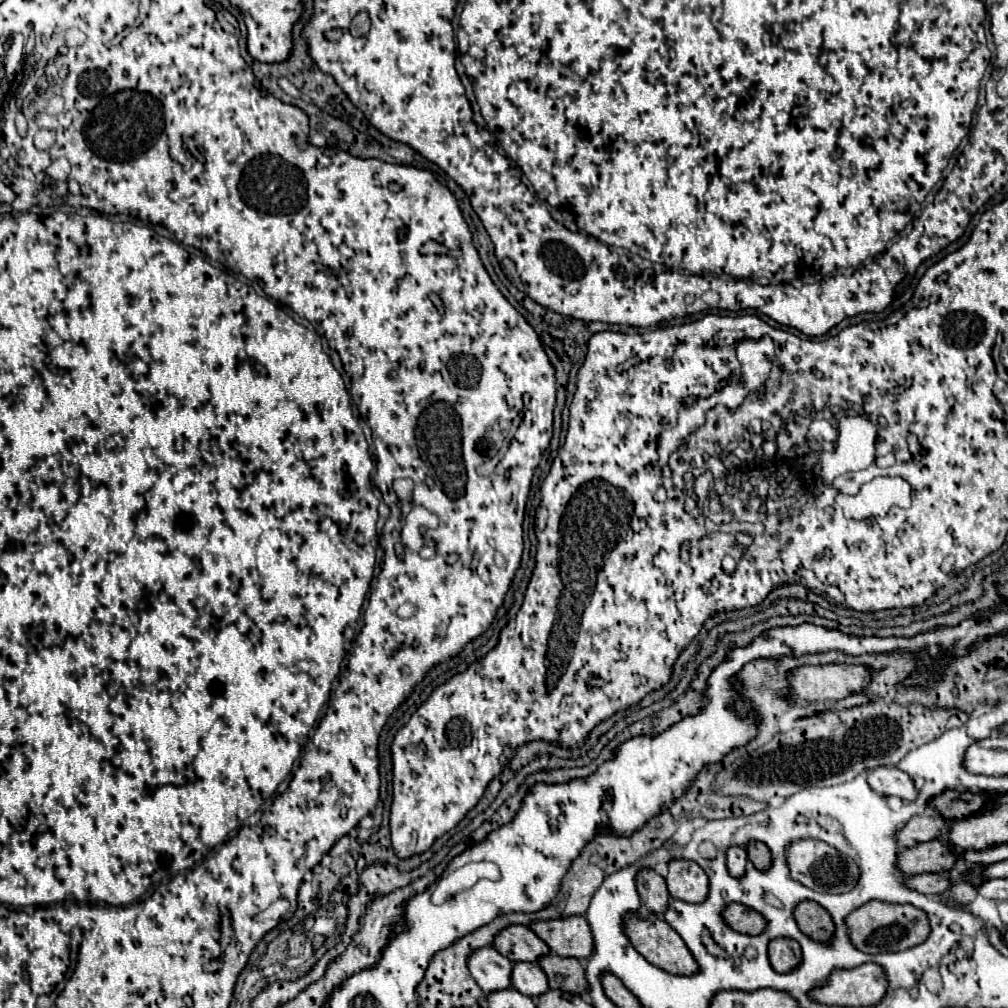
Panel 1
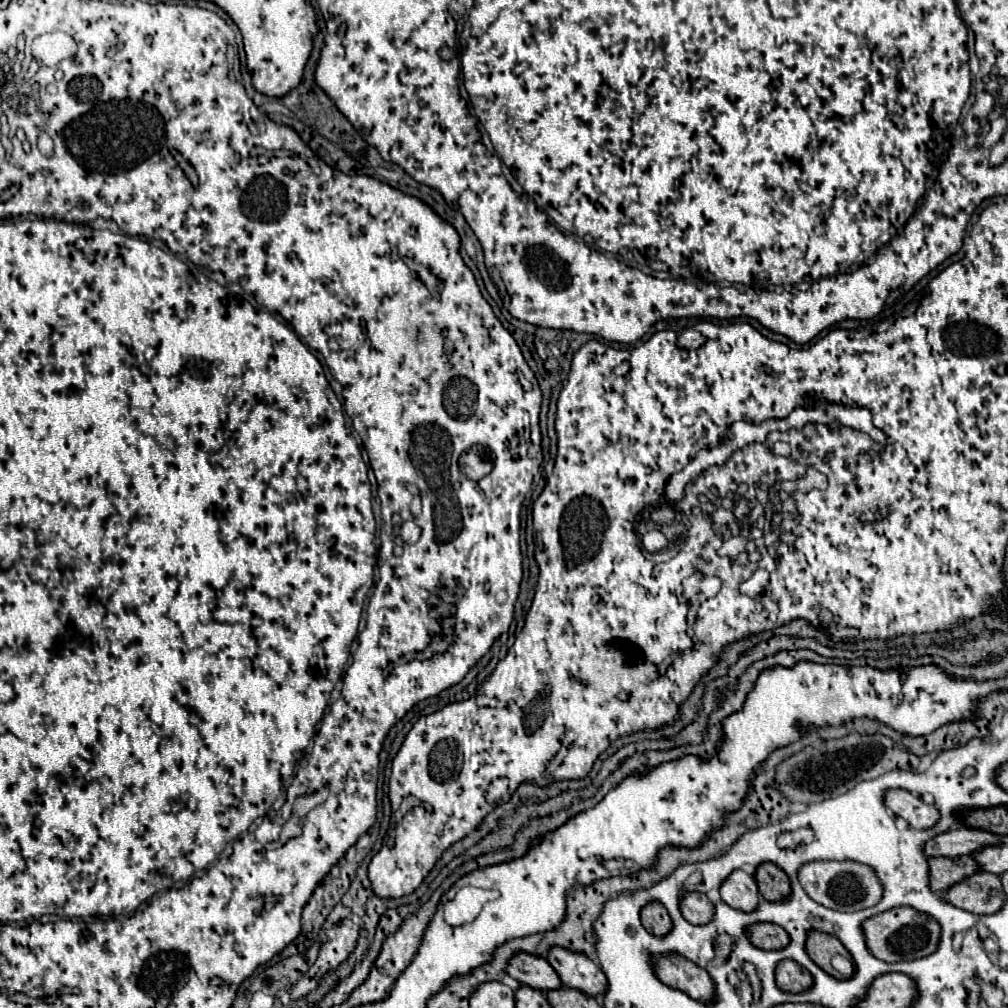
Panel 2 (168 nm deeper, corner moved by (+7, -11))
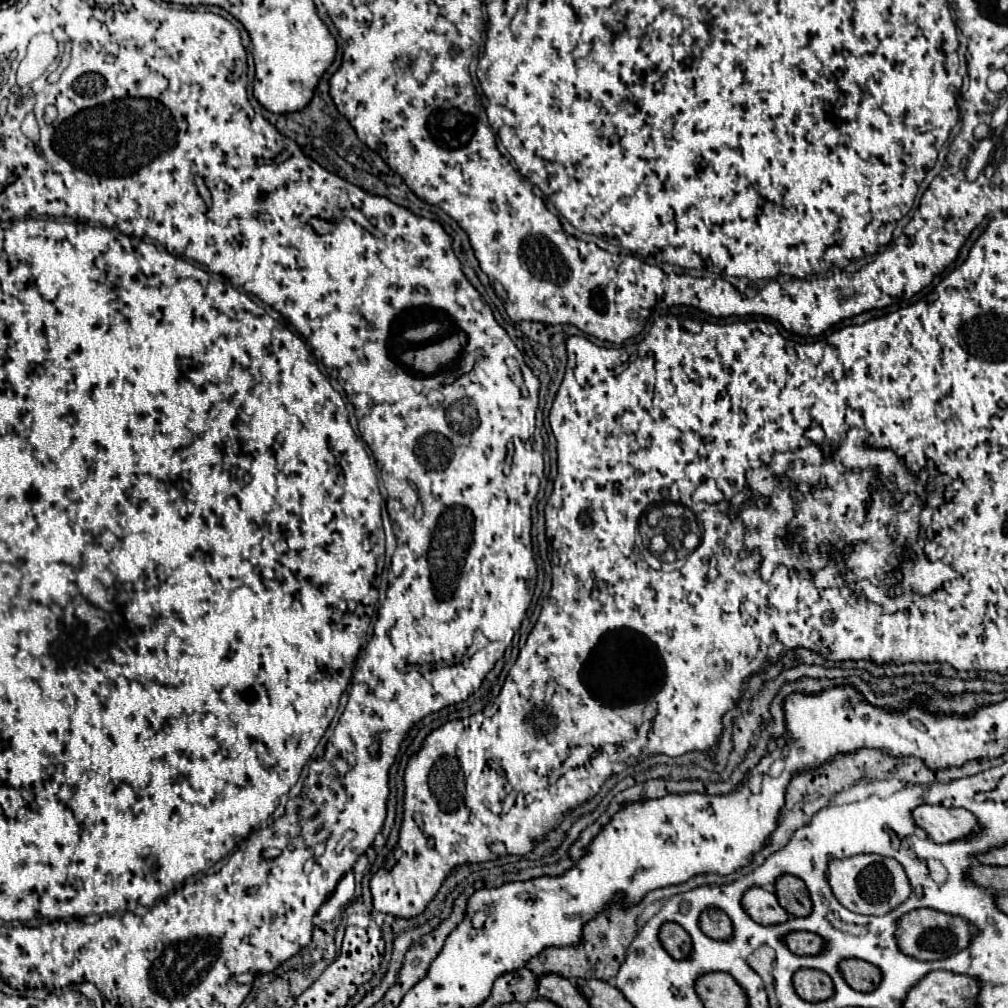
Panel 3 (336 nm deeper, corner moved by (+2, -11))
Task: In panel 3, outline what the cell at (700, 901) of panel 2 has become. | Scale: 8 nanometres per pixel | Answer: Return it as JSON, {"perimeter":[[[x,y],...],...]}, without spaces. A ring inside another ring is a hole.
{"perimeter":[[[707,909],[701,915],[701,929],[707,937],[717,939],[717,941],[725,941],[731,939],[733,935],[733,923],[731,919],[721,911],[721,909]]]}

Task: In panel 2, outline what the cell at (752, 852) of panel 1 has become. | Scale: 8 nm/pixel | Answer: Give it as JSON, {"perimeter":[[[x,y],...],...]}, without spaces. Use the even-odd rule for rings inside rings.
{"perimeter":[[[760,863],[756,867],[754,879],[758,883],[760,895],[766,901],[780,901],[790,893],[788,875],[780,867],[776,867],[774,863]]]}

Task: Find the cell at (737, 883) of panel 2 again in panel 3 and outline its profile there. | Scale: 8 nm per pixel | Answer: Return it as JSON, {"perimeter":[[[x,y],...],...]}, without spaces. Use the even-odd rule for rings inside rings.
{"perimeter":[[[751,887],[743,895],[743,907],[751,919],[761,925],[777,925],[789,919],[789,913],[779,905],[777,897],[761,887]]]}

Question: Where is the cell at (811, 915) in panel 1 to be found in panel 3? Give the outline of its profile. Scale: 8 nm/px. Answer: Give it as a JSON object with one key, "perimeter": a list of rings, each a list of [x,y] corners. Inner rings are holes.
{"perimeter":[[[847,959],[841,963],[841,971],[845,981],[855,989],[855,991],[863,991],[869,993],[873,989],[877,989],[877,983],[881,983],[881,971],[879,967],[861,961],[861,959]]]}

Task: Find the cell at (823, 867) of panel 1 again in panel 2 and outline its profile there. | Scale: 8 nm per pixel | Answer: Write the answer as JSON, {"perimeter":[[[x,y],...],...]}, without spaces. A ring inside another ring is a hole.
{"perimeter":[[[810,861],[804,863],[798,871],[798,881],[804,887],[806,895],[816,903],[836,909],[836,911],[860,911],[872,907],[882,897],[882,885],[876,879],[874,871],[866,865],[852,861]]]}

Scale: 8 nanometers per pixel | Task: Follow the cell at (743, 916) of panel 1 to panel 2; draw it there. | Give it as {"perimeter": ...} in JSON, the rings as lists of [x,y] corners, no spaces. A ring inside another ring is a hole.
{"perimeter":[[[754,923],[746,927],[746,935],[758,949],[782,949],[788,945],[788,933],[774,923]]]}

